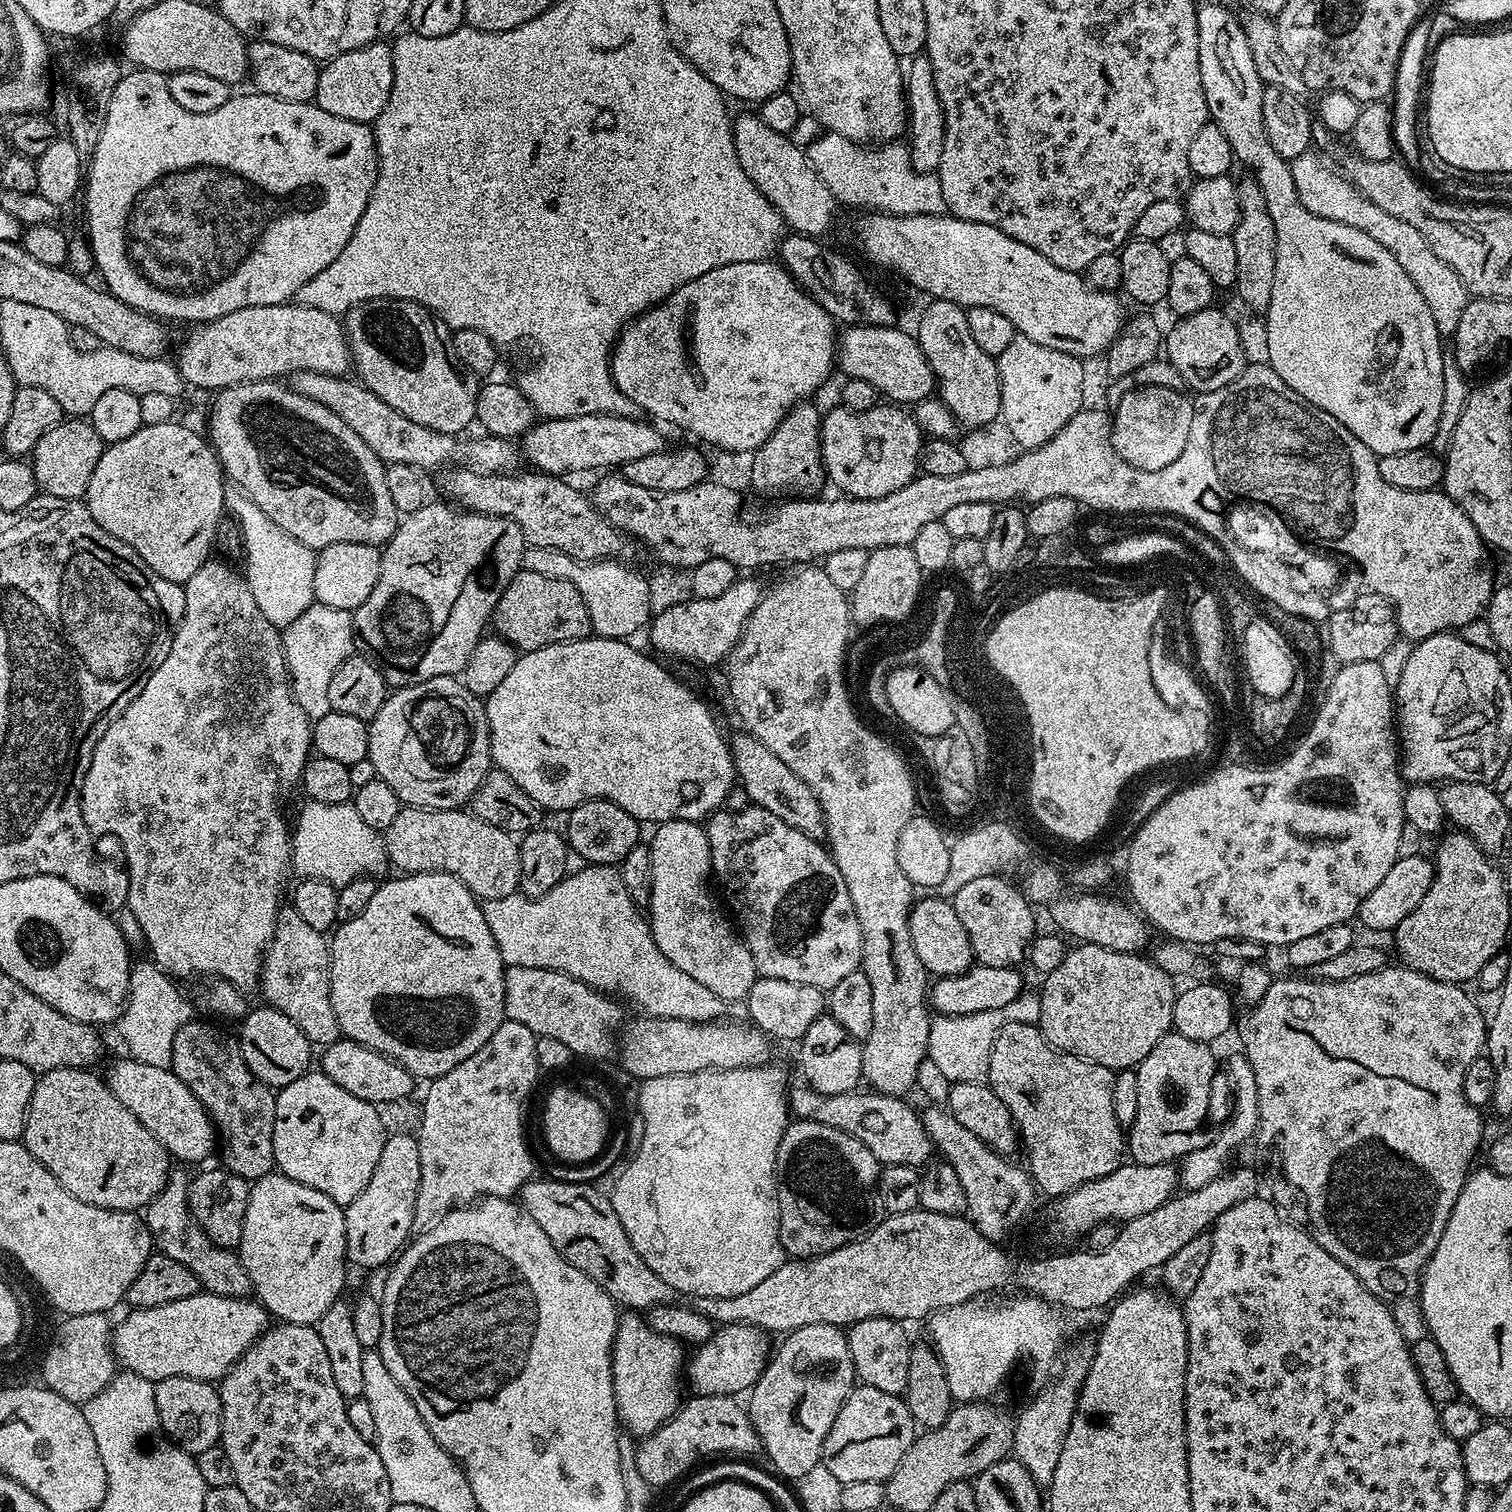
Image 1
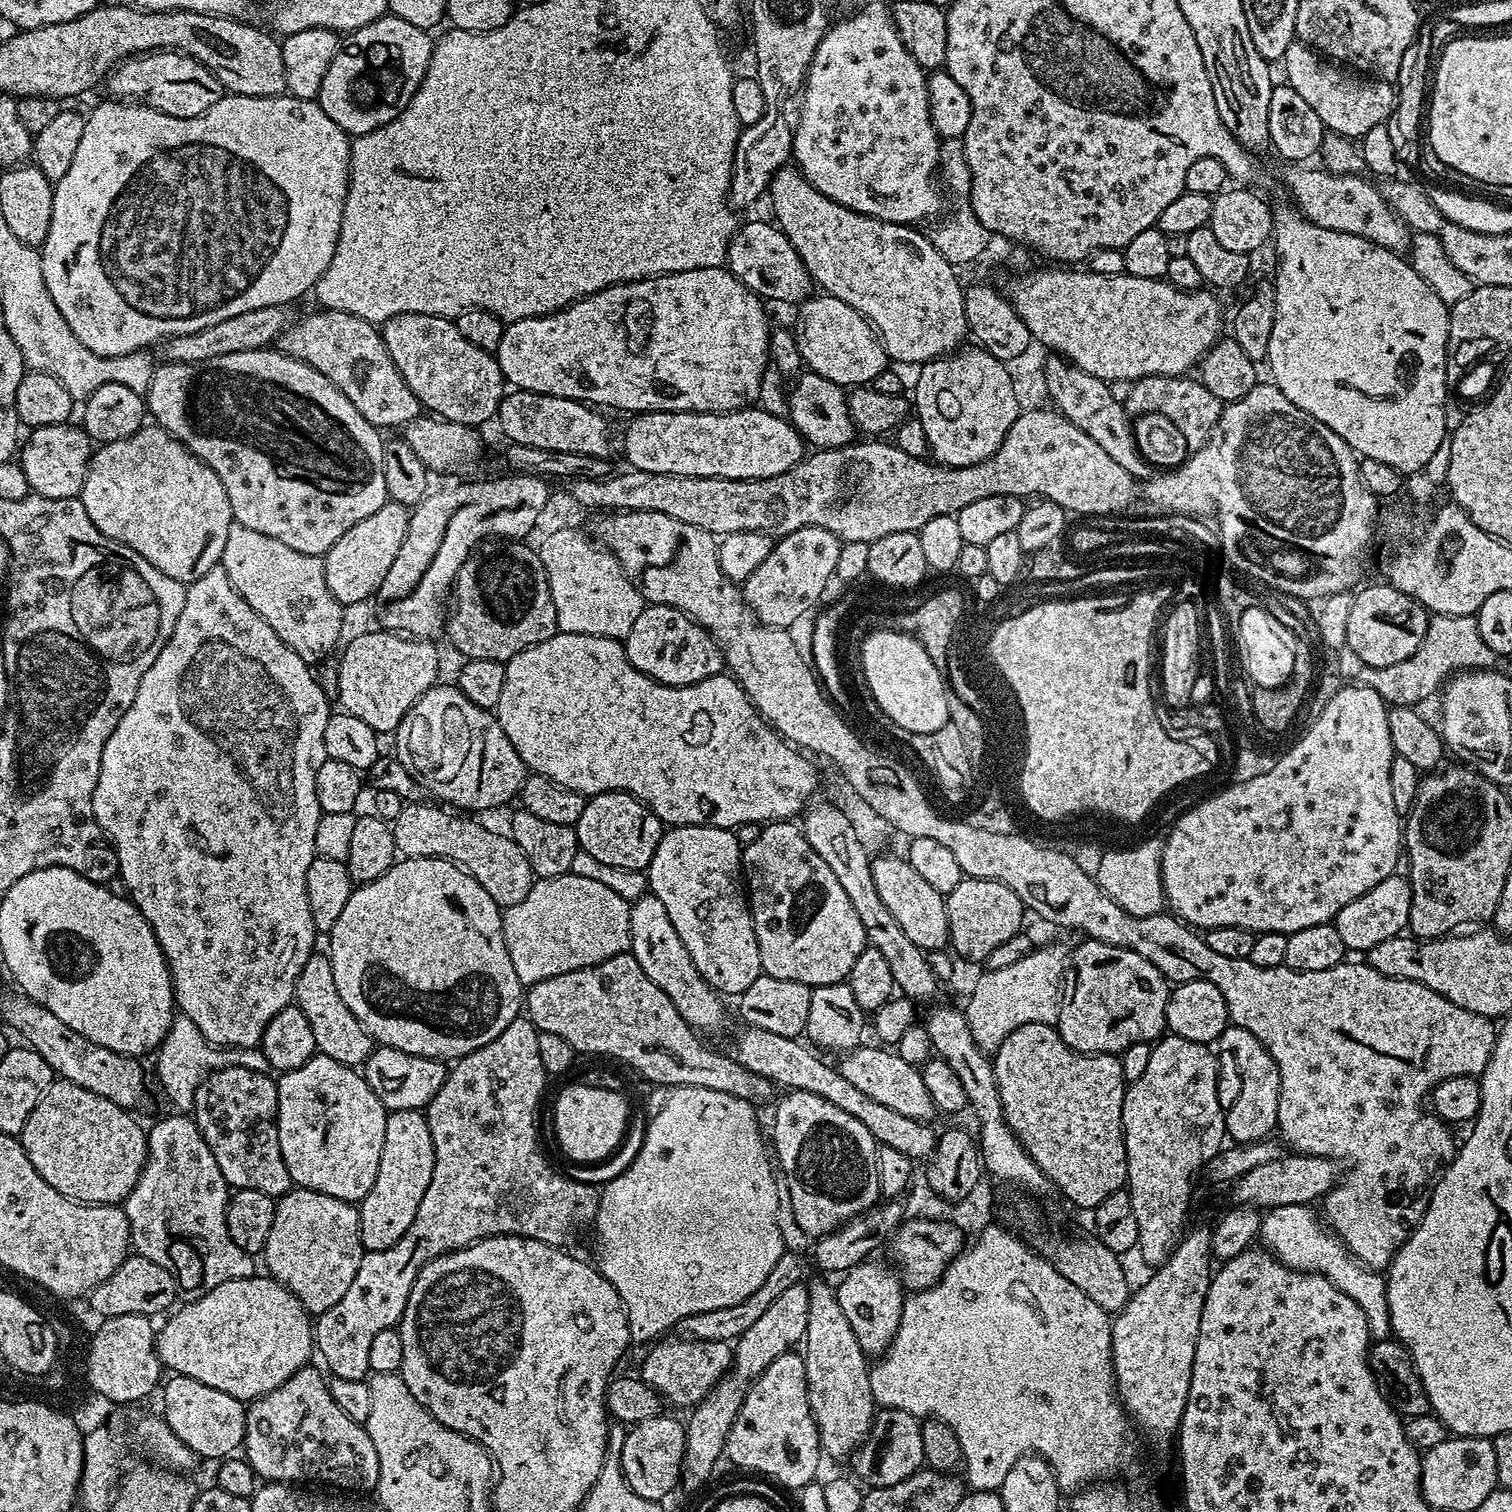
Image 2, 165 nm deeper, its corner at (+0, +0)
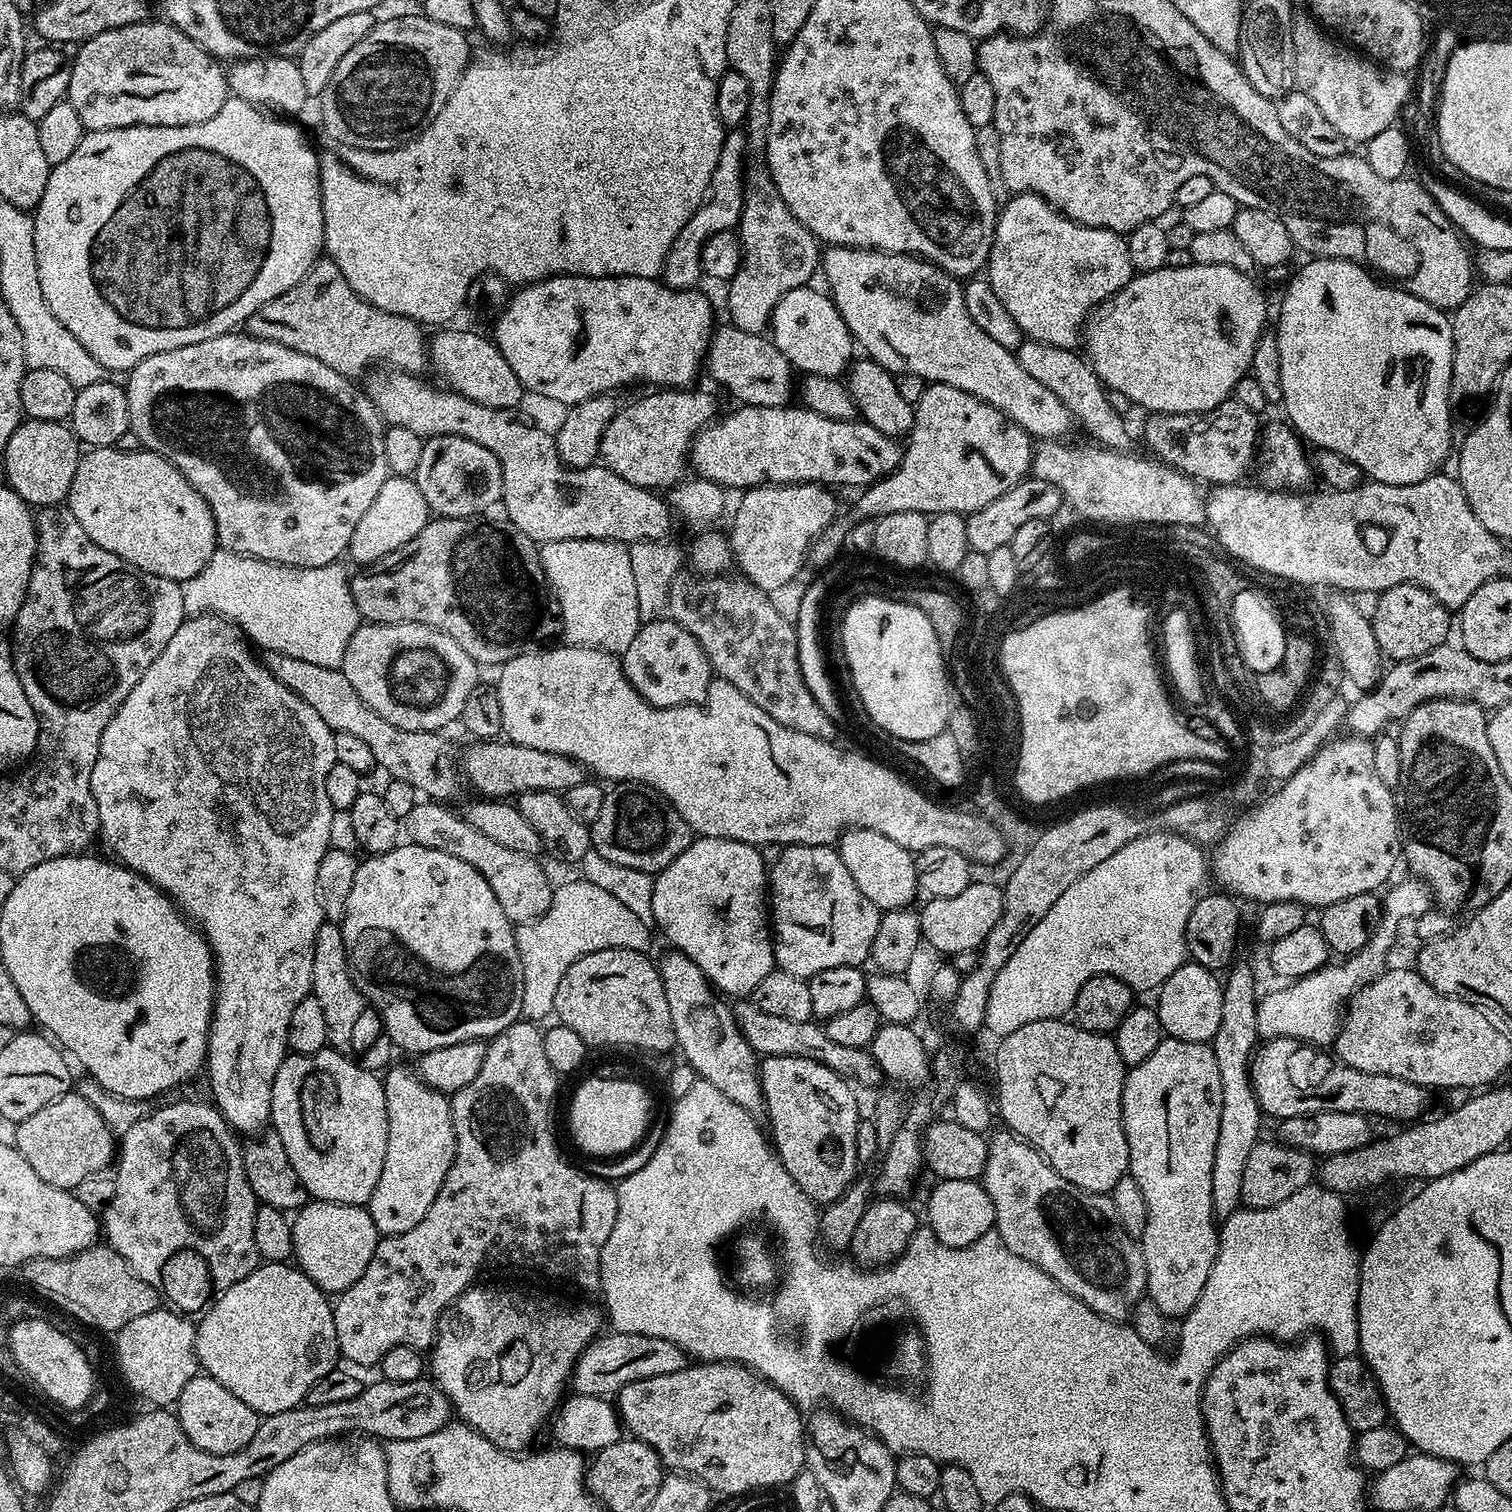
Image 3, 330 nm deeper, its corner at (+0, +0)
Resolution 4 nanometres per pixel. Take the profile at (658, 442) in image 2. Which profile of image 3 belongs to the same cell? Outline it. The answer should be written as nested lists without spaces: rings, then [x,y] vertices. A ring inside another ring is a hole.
[[[740,406],[729,416],[713,419],[692,440],[691,471],[697,477],[723,484],[725,489],[747,490],[762,484],[867,486],[883,480],[900,465],[901,445],[882,430],[874,430],[859,419],[822,418],[809,408],[792,407]]]

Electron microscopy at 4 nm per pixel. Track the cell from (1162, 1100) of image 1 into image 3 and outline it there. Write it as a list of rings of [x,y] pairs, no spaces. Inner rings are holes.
[[[1165,1038],[1161,1040],[1158,1050],[1146,1058],[1146,1062],[1133,1064],[1127,1069],[1122,1090],[1122,1119],[1124,1133],[1128,1143],[1127,1175],[1138,1182],[1142,1195],[1146,1198],[1146,1230],[1139,1238],[1139,1246],[1146,1262],[1147,1299],[1162,1310],[1165,1318],[1172,1316],[1187,1317],[1189,1312],[1196,1309],[1196,1303],[1202,1298],[1202,1290],[1206,1290],[1206,1278],[1210,1278],[1210,1266],[1214,1266],[1214,1258],[1220,1249],[1220,1234],[1217,1217],[1212,1214],[1212,1191],[1210,1190],[1211,1174],[1214,1170],[1214,1146],[1218,1146],[1218,1118],[1222,1118],[1222,1078],[1218,1075],[1218,1062],[1214,1062],[1214,1050],[1211,1043],[1182,1042]]]

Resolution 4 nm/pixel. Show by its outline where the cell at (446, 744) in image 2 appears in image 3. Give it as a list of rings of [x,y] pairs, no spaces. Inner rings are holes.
[[[489,738],[483,742],[472,742],[464,752],[464,776],[477,788],[484,798],[516,798],[522,792],[559,792],[567,794],[571,788],[586,779],[586,769],[577,760],[562,754],[550,754],[546,750],[534,750],[521,744],[505,742],[500,738]]]

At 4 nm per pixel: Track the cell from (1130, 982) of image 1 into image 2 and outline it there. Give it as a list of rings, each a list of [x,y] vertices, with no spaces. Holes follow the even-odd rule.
[[[1087,938],[1070,952],[1060,1016],[1055,1022],[1062,1042],[1079,1052],[1119,1054],[1135,1044],[1155,1042],[1166,1032],[1169,981],[1142,954]]]

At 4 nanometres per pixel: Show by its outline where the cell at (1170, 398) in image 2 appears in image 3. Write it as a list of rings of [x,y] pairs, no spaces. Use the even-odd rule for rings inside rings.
[[[1238,399],[1224,400],[1209,412],[1153,412],[1146,419],[1144,438],[1152,447],[1151,455],[1205,485],[1239,484],[1257,459],[1262,428],[1256,425],[1257,413]]]

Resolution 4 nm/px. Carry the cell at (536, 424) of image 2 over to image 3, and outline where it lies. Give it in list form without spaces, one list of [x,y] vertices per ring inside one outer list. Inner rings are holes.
[[[692,386],[652,390],[649,396],[623,405],[602,434],[599,459],[603,467],[639,488],[667,490],[685,479],[692,440],[717,415],[715,398],[696,390]]]

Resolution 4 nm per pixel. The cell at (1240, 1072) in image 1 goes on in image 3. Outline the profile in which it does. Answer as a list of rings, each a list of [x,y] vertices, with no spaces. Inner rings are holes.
[[[1407,878],[1401,884],[1393,883],[1383,893],[1380,921],[1366,946],[1362,950],[1351,953],[1341,964],[1329,962],[1319,968],[1314,974],[1303,976],[1300,980],[1285,983],[1284,988],[1276,988],[1259,997],[1258,1034],[1264,1040],[1274,1040],[1277,1036],[1294,1038],[1309,1046],[1316,1044],[1335,1045],[1336,1037],[1340,1035],[1344,1023],[1344,1014],[1348,1001],[1360,989],[1374,982],[1386,971],[1384,959],[1396,940],[1396,931],[1404,923],[1414,922],[1422,913],[1433,907],[1434,901],[1428,885],[1420,878]],[[1396,884],[1396,885],[1395,885]],[[1393,887],[1393,888],[1392,888]],[[1392,888],[1392,889],[1391,889]],[[1389,891],[1389,892],[1388,892]],[[1388,892],[1388,893],[1387,893]]]

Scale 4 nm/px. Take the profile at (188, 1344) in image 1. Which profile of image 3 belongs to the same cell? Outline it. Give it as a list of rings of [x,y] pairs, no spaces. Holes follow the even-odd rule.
[[[288,1262],[261,1263],[246,1278],[242,1278],[242,1282],[234,1282],[234,1286],[230,1286],[230,1290],[226,1290],[226,1294],[222,1294],[222,1298],[218,1298],[218,1302],[214,1302],[214,1306],[199,1317],[196,1324],[197,1365],[207,1375],[222,1382],[222,1386],[226,1386],[226,1390],[230,1390],[230,1394],[234,1394],[234,1398],[242,1398],[242,1402],[246,1402],[246,1406],[250,1406],[250,1410],[254,1410],[261,1417],[282,1414],[282,1410],[301,1407],[308,1399],[310,1386],[314,1386],[314,1382],[318,1382],[318,1378],[326,1378],[326,1374],[330,1374],[338,1367],[338,1361],[341,1359],[338,1334],[334,1330],[332,1309],[333,1305],[330,1303],[329,1297],[305,1272],[301,1272],[299,1267]]]

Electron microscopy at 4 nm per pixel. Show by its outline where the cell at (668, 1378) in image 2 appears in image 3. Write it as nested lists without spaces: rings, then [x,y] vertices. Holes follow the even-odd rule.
[[[692,1362],[674,1374],[642,1378],[621,1388],[614,1403],[625,1429],[635,1439],[649,1444],[660,1455],[665,1469],[695,1476],[721,1497],[742,1497],[757,1490],[775,1489],[775,1484],[791,1485],[805,1467],[806,1424],[801,1409],[784,1391],[742,1364]]]

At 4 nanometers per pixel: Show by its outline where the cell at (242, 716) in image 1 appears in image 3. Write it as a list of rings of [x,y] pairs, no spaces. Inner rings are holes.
[[[205,614],[185,619],[174,638],[166,642],[166,650],[150,662],[150,670],[138,678],[138,686],[126,694],[126,702],[118,706],[114,718],[102,730],[102,742],[98,746],[98,758],[90,774],[92,797],[98,806],[99,835],[112,847],[111,855],[132,872],[146,878],[160,891],[165,892],[172,903],[200,932],[212,947],[216,1001],[212,1004],[212,1021],[208,1027],[208,1059],[206,1077],[212,1087],[214,1107],[224,1116],[228,1127],[240,1132],[263,1133],[272,1118],[272,1095],[278,1066],[289,1055],[288,1031],[290,1017],[298,1002],[312,991],[314,970],[314,946],[321,924],[325,923],[324,911],[318,902],[316,883],[318,866],[330,847],[330,818],[334,809],[326,798],[326,774],[336,763],[334,733],[321,716],[294,690],[282,686],[259,659],[252,657],[253,649],[243,632],[229,620],[215,614]]]

